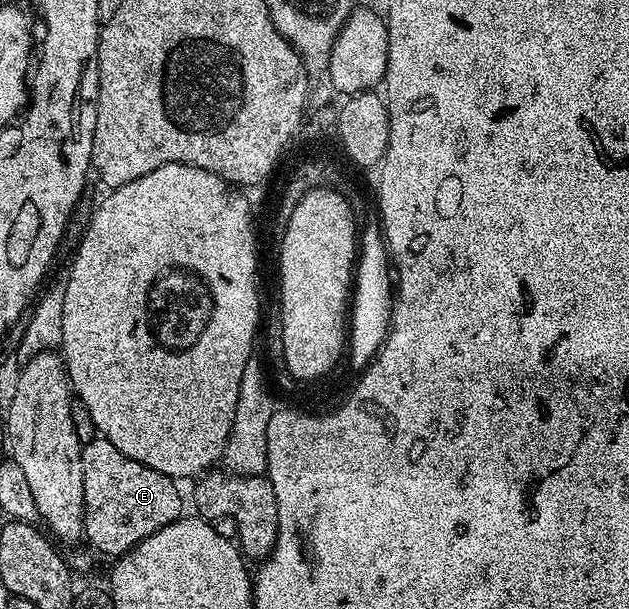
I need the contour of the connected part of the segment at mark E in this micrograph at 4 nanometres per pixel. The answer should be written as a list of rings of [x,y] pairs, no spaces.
[[[103,436],[96,437],[93,442],[83,443],[81,464],[85,486],[83,537],[88,540],[87,545],[97,555],[127,554],[139,542],[146,540],[146,536],[154,536],[154,532],[166,528],[166,524],[176,522],[185,513],[180,490],[176,487],[179,485],[174,479],[162,472],[154,472],[154,468],[146,468],[146,464],[138,464],[138,460],[130,460],[130,456],[122,456],[122,452],[118,452],[118,448],[114,448],[114,444],[110,444],[110,440],[106,440]]]

